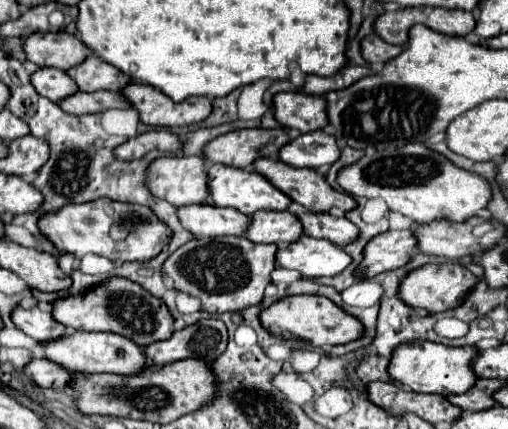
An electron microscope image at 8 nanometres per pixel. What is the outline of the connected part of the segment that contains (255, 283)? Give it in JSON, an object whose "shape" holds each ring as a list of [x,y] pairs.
{"shape":[[[198,236],[174,250],[162,264],[162,274],[170,276],[178,292],[202,300],[202,310],[210,314],[238,312],[260,304],[264,288],[270,284],[270,272],[276,268],[274,244],[254,244],[244,236]]]}

